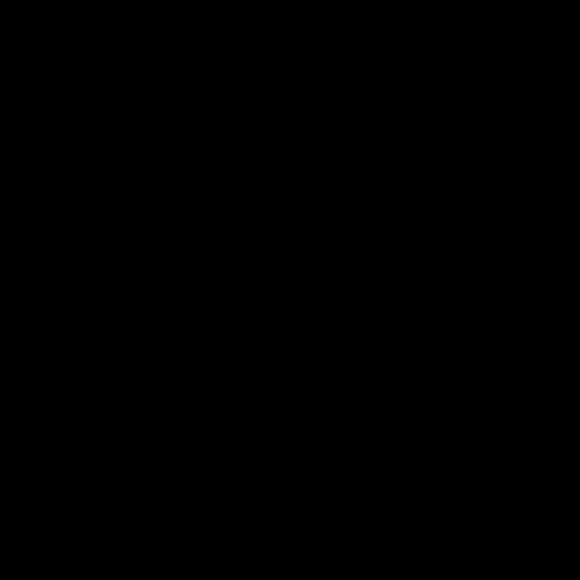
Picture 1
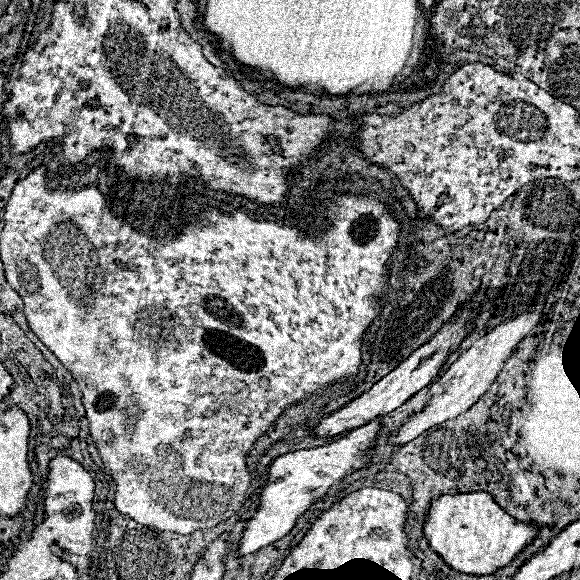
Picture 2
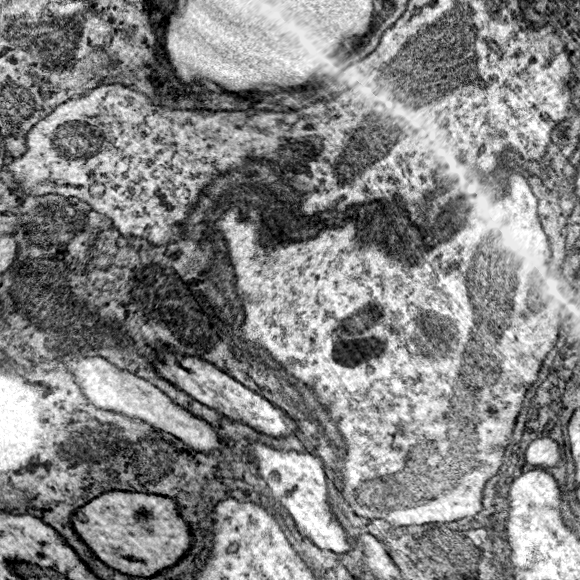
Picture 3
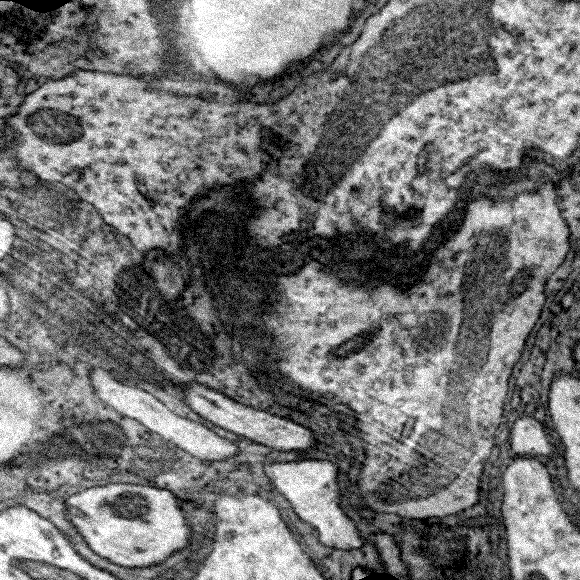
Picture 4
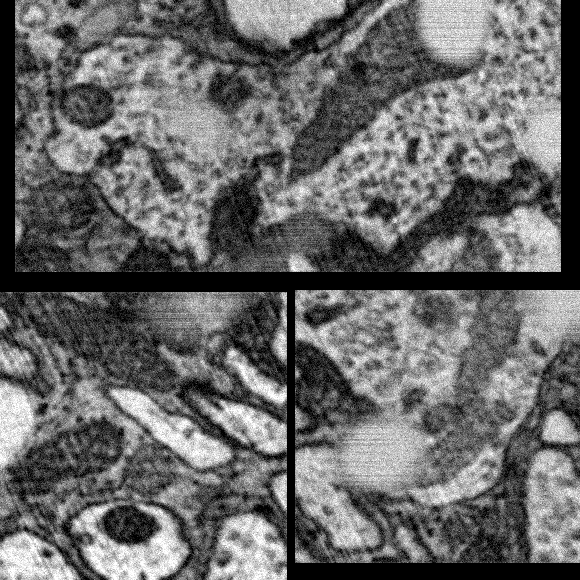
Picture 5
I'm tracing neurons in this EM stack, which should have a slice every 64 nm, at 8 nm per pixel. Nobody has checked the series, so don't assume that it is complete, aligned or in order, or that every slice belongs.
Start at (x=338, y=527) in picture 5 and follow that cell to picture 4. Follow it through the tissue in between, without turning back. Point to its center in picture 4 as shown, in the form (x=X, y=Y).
(x=309, y=484)

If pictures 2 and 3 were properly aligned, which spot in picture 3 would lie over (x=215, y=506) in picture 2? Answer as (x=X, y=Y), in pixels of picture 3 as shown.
(x=360, y=499)

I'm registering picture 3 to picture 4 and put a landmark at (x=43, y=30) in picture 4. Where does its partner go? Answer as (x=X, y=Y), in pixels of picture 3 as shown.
(x=74, y=44)

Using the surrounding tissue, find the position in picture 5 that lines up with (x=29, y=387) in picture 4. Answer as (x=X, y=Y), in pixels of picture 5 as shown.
(x=28, y=391)

